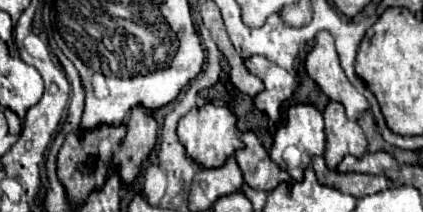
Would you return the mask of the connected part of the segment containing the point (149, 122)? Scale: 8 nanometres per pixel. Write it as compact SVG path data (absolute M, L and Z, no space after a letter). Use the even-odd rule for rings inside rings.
M142 105L134 107L126 121L126 137L120 153L114 157L112 167L124 183L132 183L140 171L140 163L150 155L156 143L158 123Z

